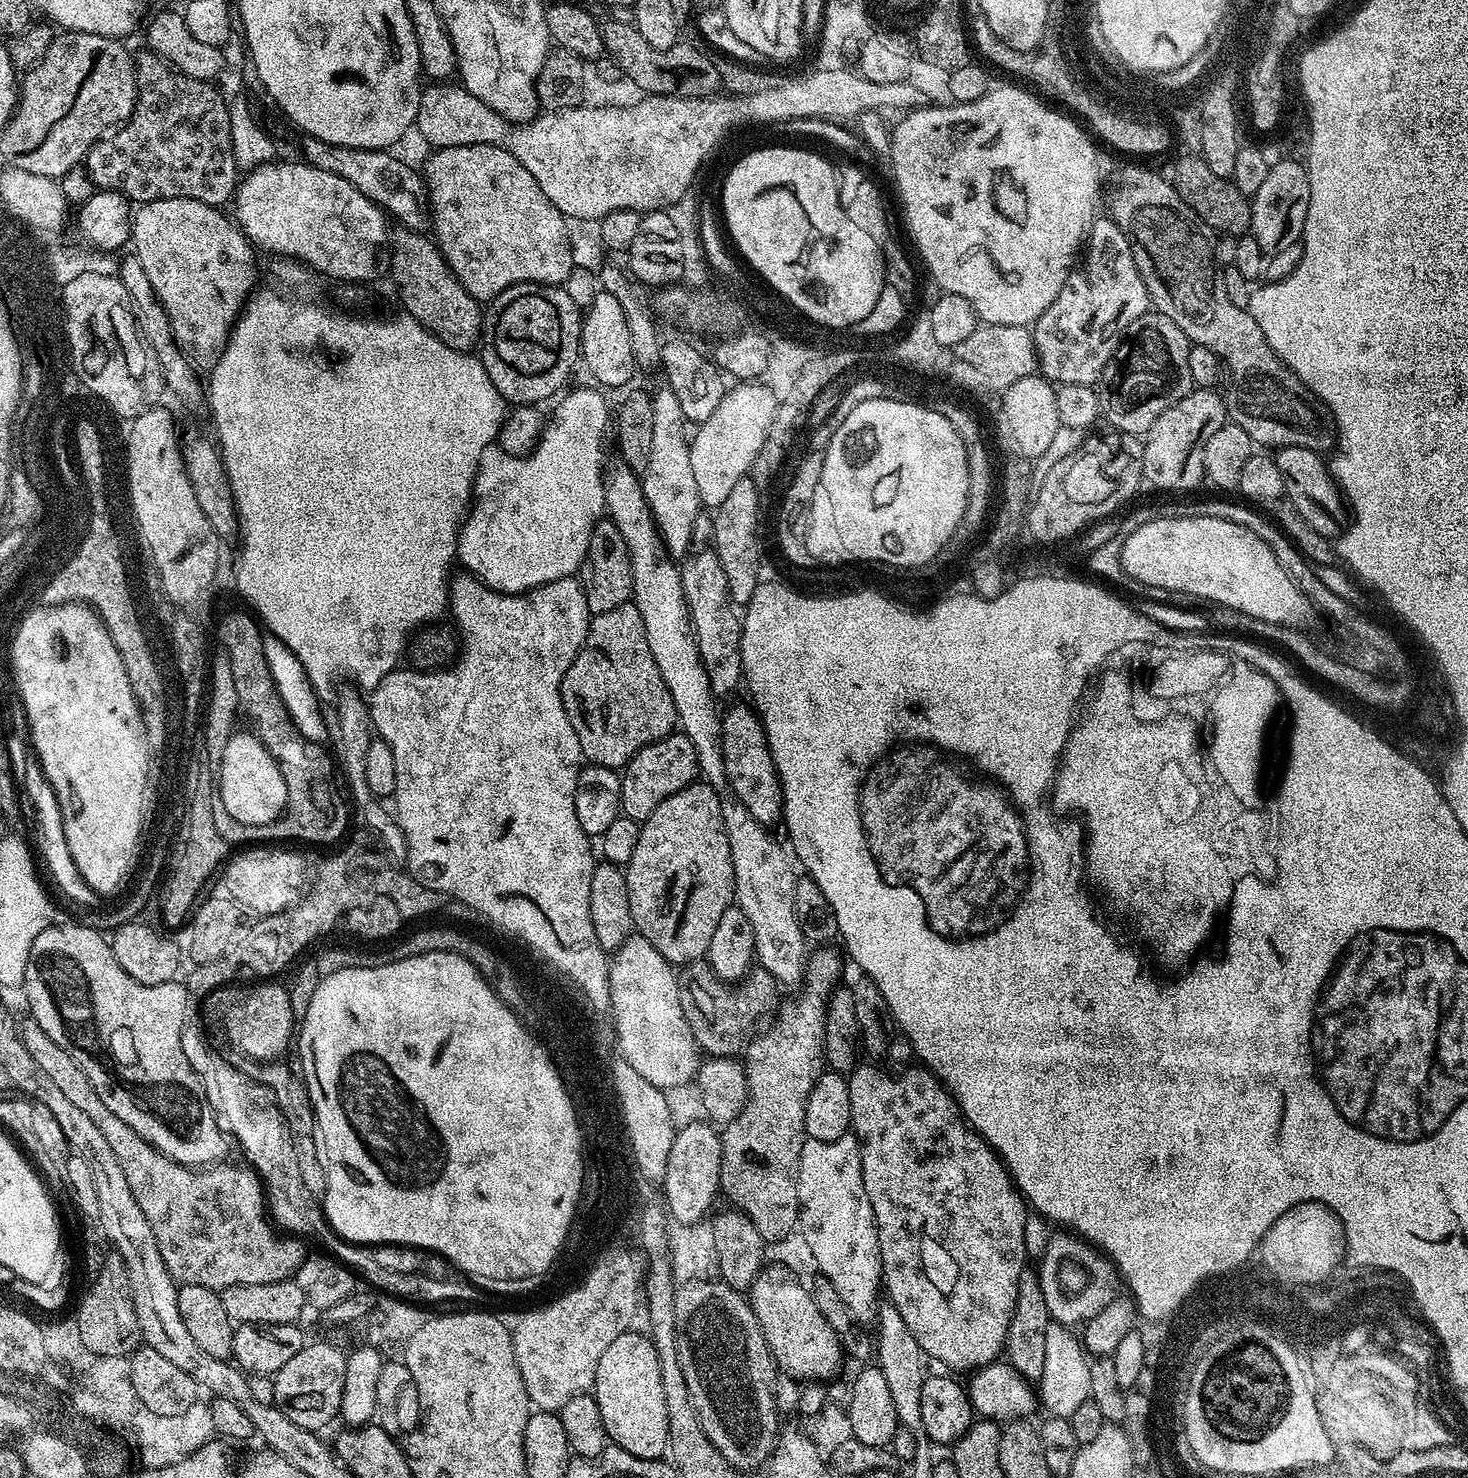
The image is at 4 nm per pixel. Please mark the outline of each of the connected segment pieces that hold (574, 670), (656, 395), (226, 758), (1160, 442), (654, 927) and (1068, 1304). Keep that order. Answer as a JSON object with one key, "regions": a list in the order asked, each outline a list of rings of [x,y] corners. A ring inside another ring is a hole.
{"regions":[[[[632,602],[614,606],[614,610],[606,610],[606,614],[598,614],[589,619],[588,636],[570,670],[566,670],[566,678],[562,678],[560,693],[570,718],[570,726],[574,726],[574,734],[578,734],[581,757],[588,764],[623,769],[634,758],[634,754],[638,754],[638,750],[673,735],[677,727],[670,690],[666,690],[666,682],[662,682],[654,654],[650,654],[650,642],[646,642],[646,626],[642,622],[642,614]]],[[[660,386],[657,392],[651,393],[651,398],[654,408],[654,431],[650,446],[650,463],[642,474],[644,497],[669,557],[683,558],[689,555],[693,547],[692,527],[695,526],[700,512],[702,513],[698,482],[694,482],[694,470],[690,466],[690,444],[683,438],[685,418],[682,406],[678,406],[678,398],[674,398],[674,390]]],[[[248,732],[232,734],[221,752],[218,759],[218,793],[231,818],[247,826],[260,827],[264,823],[274,823],[284,815],[287,806],[286,782],[282,770],[276,765],[276,757],[266,750],[259,735]]],[[[1193,387],[1191,392],[1187,392],[1174,406],[1162,410],[1150,426],[1148,432],[1143,433],[1142,443],[1144,446],[1144,458],[1142,461],[1142,476],[1156,488],[1161,488],[1164,494],[1188,494],[1191,488],[1196,488],[1199,484],[1205,483],[1204,467],[1202,466],[1202,450],[1206,450],[1206,442],[1218,431],[1218,426],[1229,423],[1228,405],[1223,395],[1219,396],[1219,391],[1210,388]]],[[[693,782],[670,794],[666,802],[658,802],[658,810],[654,810],[654,814],[647,816],[640,825],[638,847],[626,866],[626,875],[633,929],[645,936],[650,946],[654,946],[654,950],[674,966],[704,960],[718,921],[728,908],[733,907],[736,898],[730,842],[722,822],[722,806],[714,789],[706,783]]],[[[1066,1232],[1051,1235],[1038,1266],[1049,1317],[1053,1323],[1064,1327],[1074,1328],[1085,1324],[1119,1295],[1120,1279],[1115,1265],[1081,1237]]]]}

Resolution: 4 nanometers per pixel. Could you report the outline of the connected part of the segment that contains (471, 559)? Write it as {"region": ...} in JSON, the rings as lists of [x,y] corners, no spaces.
{"region":[[[576,388],[573,392],[565,391],[559,397],[560,405],[553,410],[552,416],[550,412],[540,443],[528,455],[506,454],[506,450],[502,450],[496,442],[482,450],[474,499],[460,527],[456,554],[459,563],[464,563],[463,571],[476,577],[490,590],[519,596],[567,576],[575,577],[584,565],[590,534],[606,512],[604,439],[610,436],[608,400],[603,391],[592,388]]]}

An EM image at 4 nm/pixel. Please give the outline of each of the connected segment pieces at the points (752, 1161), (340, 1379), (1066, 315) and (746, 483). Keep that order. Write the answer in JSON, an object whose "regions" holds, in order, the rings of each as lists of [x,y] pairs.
{"regions":[[[[816,950],[807,957],[800,997],[789,1004],[781,1003],[772,1029],[763,1036],[757,1035],[749,1043],[742,1056],[748,1101],[734,1122],[723,1125],[720,1132],[720,1192],[729,1200],[733,1209],[739,1210],[754,1222],[758,1234],[766,1242],[784,1240],[791,1232],[795,1233],[800,1219],[798,1198],[798,1166],[805,1142],[804,1123],[806,1122],[806,1098],[814,1090],[814,1082],[826,1070],[824,1058],[824,1035],[826,1034],[826,1010],[828,998],[836,991],[840,980],[840,960],[832,950]]],[[[305,1343],[304,1348],[298,1350],[298,1354],[294,1354],[294,1358],[290,1358],[290,1362],[286,1362],[286,1366],[282,1366],[282,1370],[278,1370],[272,1376],[274,1382],[272,1404],[280,1408],[282,1414],[286,1414],[286,1418],[290,1418],[290,1422],[294,1422],[311,1432],[319,1433],[320,1428],[326,1427],[332,1419],[335,1421],[339,1417],[342,1404],[342,1386],[346,1382],[347,1361],[345,1349],[335,1348],[332,1344]]],[[[1098,218],[1088,232],[1086,251],[1078,267],[1031,329],[1039,375],[1056,386],[1095,385],[1111,365],[1128,327],[1149,311],[1146,282],[1142,282],[1142,274],[1134,266],[1126,234],[1112,219]]],[[[751,475],[744,476],[730,489],[727,498],[714,509],[712,540],[716,556],[722,562],[726,574],[726,586],[733,605],[747,606],[752,602],[756,587],[762,582],[760,576],[760,496],[761,489],[754,486]]]]}

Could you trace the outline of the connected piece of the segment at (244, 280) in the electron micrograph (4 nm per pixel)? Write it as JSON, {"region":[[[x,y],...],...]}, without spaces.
{"region":[[[166,198],[152,200],[149,204],[139,205],[132,217],[131,247],[154,286],[158,302],[170,318],[170,330],[191,362],[197,373],[211,373],[212,367],[222,358],[222,350],[228,345],[232,327],[244,311],[253,292],[258,287],[256,281],[256,256],[254,246],[244,237],[244,232],[235,219],[223,216],[219,207],[198,202],[190,198]]]}

